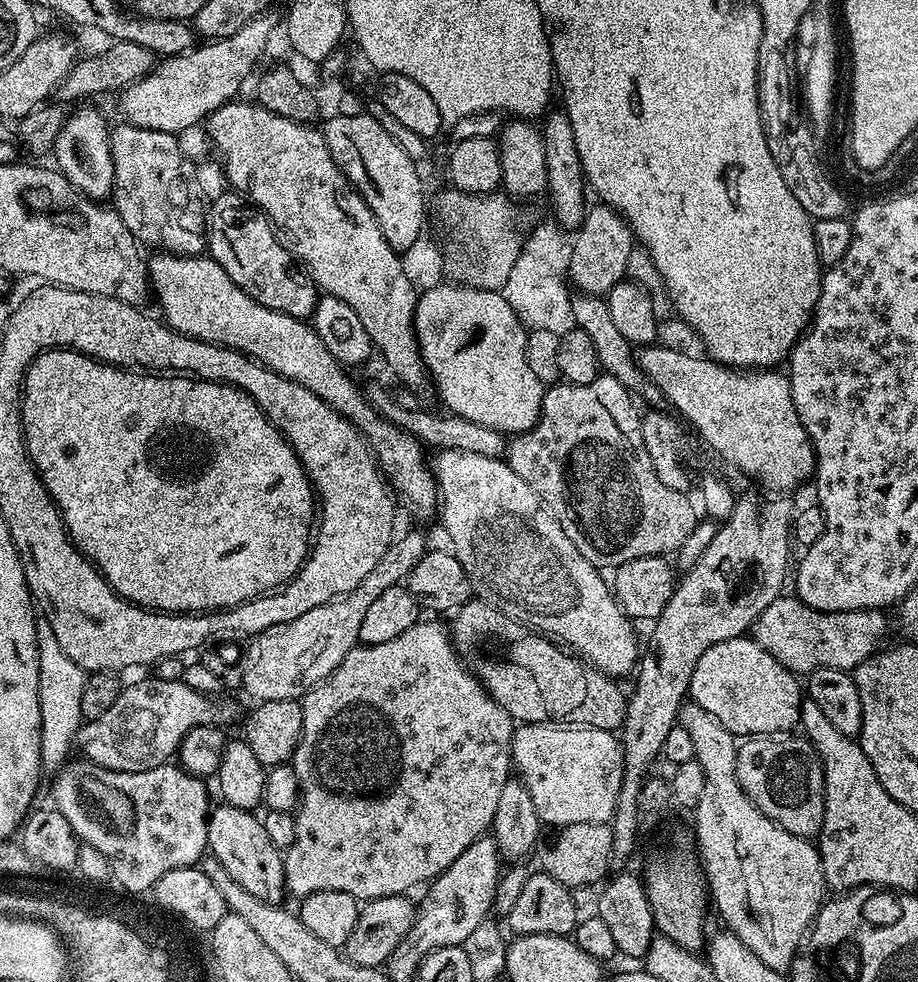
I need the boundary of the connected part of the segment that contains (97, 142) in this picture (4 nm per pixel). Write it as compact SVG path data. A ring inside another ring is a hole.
M80 108L69 115L54 145L55 167L89 200L104 202L111 197L114 182L114 158L110 139L110 124L96 108Z

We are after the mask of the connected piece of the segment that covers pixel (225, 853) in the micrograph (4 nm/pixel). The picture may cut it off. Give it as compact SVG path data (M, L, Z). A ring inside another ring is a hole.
M221 803L219 807L213 807L208 818L208 847L211 855L216 856L218 862L222 862L222 866L226 866L226 874L230 874L230 878L234 878L234 882L238 882L242 890L254 894L254 898L267 904L280 904L283 896L286 896L284 857L281 849L272 841L271 831L266 827L265 821L263 824L256 814L246 808L235 808L226 803Z

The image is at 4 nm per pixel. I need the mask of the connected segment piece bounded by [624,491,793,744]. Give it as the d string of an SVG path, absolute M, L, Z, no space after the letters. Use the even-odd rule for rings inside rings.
M740 492L736 497L736 505L734 510L728 516L727 520L723 521L717 527L714 534L714 542L710 542L710 546L706 546L706 554L702 554L702 558L698 558L698 562L692 568L687 569L683 573L684 581L677 583L672 590L672 597L666 606L666 610L662 610L660 617L654 621L654 628L656 628L656 672L649 674L645 680L640 680L636 684L636 693L627 697L628 709L624 715L625 721L631 722L636 716L636 711L641 708L644 711L644 716L648 720L652 720L649 724L636 724L632 728L632 732L636 735L636 740L640 744L644 744L648 740L648 736L660 736L659 738L667 738L671 736L672 729L677 727L677 716L679 708L683 705L688 696L688 687L690 686L690 678L694 674L694 666L698 666L698 658L702 658L702 654L706 654L706 650L710 650L710 646L714 646L718 642L726 642L735 636L743 636L755 624L758 617L762 614L762 610L766 610L766 606L770 606L770 602L774 602L785 591L784 575L789 575L790 564L788 568L788 536L790 540L790 525L793 523L792 516L788 513L788 508L784 504L763 504L760 501L760 496L756 492Z

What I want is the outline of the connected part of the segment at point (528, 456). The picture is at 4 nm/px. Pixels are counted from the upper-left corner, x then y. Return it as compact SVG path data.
M607 374L596 375L588 384L557 382L552 384L544 393L544 405L540 408L538 423L529 432L513 435L507 441L506 463L512 467L514 474L518 474L518 478L522 478L522 482L526 482L530 486L530 490L534 490L538 494L538 498L543 502L544 507L560 523L566 538L570 538L570 542L574 542L578 551L592 564L604 570L607 570L608 567L611 569L613 566L625 564L631 560L637 560L643 556L663 556L675 553L680 544L686 542L690 530L694 530L698 519L696 508L687 500L687 495L684 492L666 487L656 477L656 471L650 462L650 454L646 450L642 438L642 430L640 429L642 416L639 411L636 413L636 406L638 407L638 404L633 395L622 386L621 382Z

